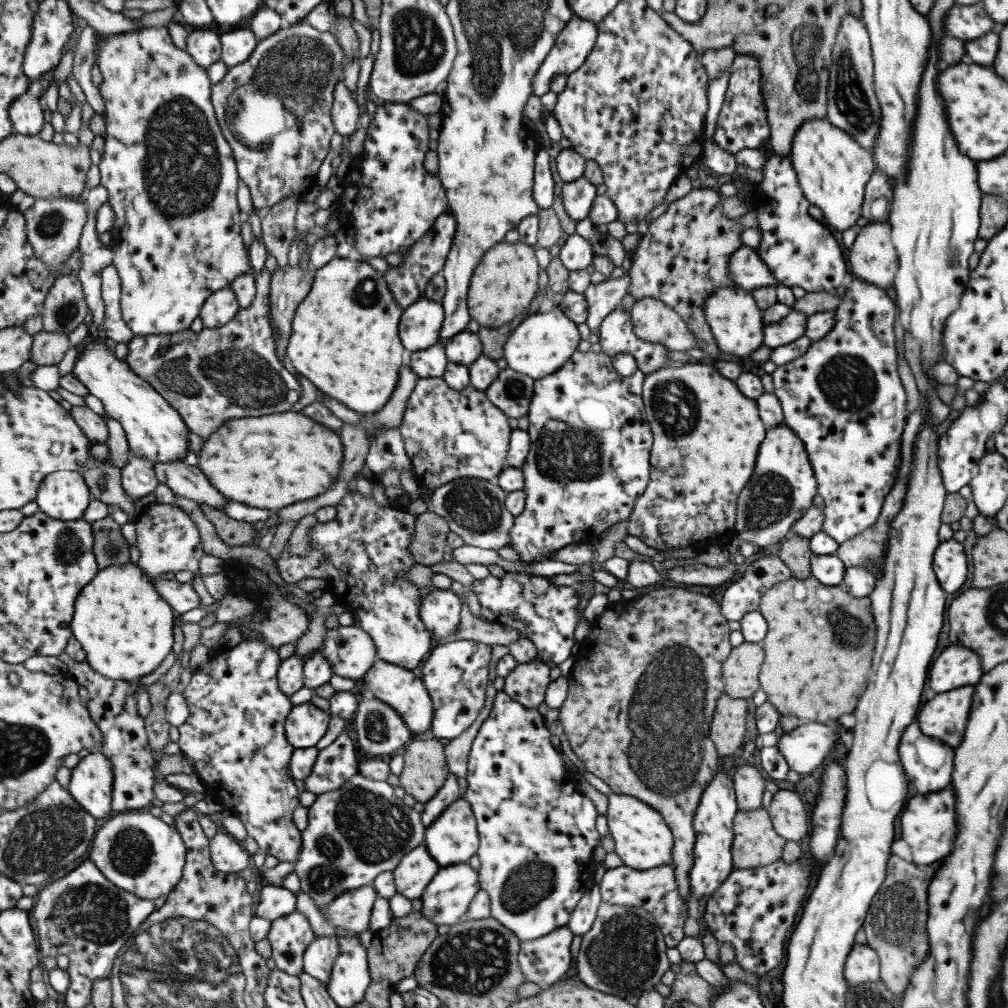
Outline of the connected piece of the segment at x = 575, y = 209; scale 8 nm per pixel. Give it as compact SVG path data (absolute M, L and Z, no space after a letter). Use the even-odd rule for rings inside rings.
M584 176L575 182L566 183L562 190L564 208L576 222L585 220L590 215L597 197L596 184Z

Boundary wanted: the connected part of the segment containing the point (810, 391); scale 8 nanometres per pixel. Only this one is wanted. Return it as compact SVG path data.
M849 277L846 282L846 291L841 296L839 306L835 307L833 328L825 334L820 340L811 342L809 349L805 350L805 354L787 362L786 364L777 366L775 371L770 374L773 384L773 395L777 397L782 411L782 422L789 427L793 434L803 443L803 448L808 456L813 477L816 480L816 493L823 499L823 522L822 531L830 536L837 544L848 541L856 536L867 527L870 527L881 512L881 505L885 495L891 490L892 484L896 479L896 468L900 457L900 436L906 421L905 417L905 392L899 381L897 374L897 354L895 352L893 322L897 313L896 304L883 291L882 288L866 283L861 279Z

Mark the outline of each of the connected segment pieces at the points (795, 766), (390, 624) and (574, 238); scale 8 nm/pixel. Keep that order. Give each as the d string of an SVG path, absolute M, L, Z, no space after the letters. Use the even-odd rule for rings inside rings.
M806 721L793 730L783 732L776 747L789 769L809 774L833 752L839 744L843 728L832 728L819 722Z
M355 490L347 493L336 506L338 515L334 519L331 522L318 522L310 530L312 551L300 556L290 552L290 548L286 546L277 562L277 570L291 584L298 584L309 578L325 579L328 582L327 591L333 594L335 602L357 618L360 627L372 635L379 658L409 670L419 671L436 643L433 632L421 618L424 598L419 596L419 586L411 581L412 566L417 562L409 554L409 545L412 543L418 516L411 515L405 507L394 504L394 499L389 502L391 504L387 507L381 507L373 497L367 499Z
M576 232L569 235L561 245L558 258L570 271L589 268L596 257L593 245Z

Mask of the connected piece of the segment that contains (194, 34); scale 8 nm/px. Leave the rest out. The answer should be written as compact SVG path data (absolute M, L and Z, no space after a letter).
M196 28L190 32L187 51L197 64L206 69L222 58L221 37L209 29Z

